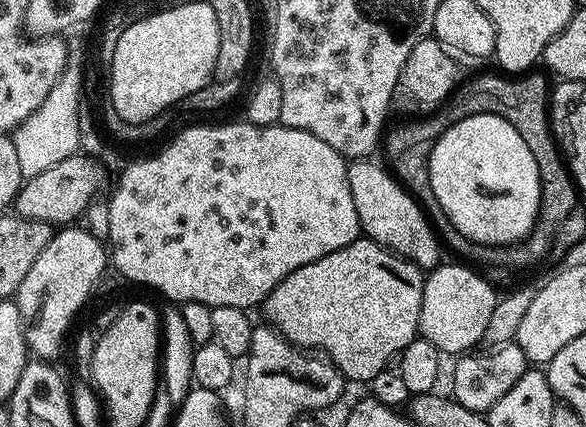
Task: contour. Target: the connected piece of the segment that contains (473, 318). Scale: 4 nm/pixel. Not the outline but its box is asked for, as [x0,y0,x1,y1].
[419,263,498,355]

